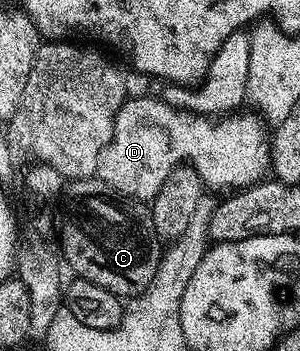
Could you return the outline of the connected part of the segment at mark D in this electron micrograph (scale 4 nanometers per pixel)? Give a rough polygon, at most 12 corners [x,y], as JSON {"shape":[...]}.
{"shape":[[126,98],[96,178],[151,201],[182,165],[208,190],[271,171],[249,109],[212,119]]}

